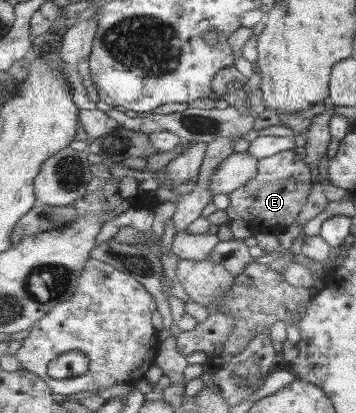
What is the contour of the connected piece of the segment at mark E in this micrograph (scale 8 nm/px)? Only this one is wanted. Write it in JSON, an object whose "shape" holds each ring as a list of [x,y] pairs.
{"shape":[[[294,149],[259,160],[258,174],[230,197],[230,205],[225,211],[231,221],[255,220],[249,222],[254,232],[260,228],[277,227],[278,224],[289,226],[304,210],[315,177],[313,168]]]}

